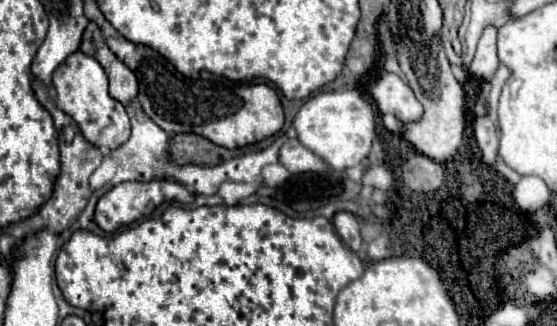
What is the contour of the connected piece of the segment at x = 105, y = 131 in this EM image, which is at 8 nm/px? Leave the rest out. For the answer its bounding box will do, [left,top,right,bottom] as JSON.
[52,52,130,150]

